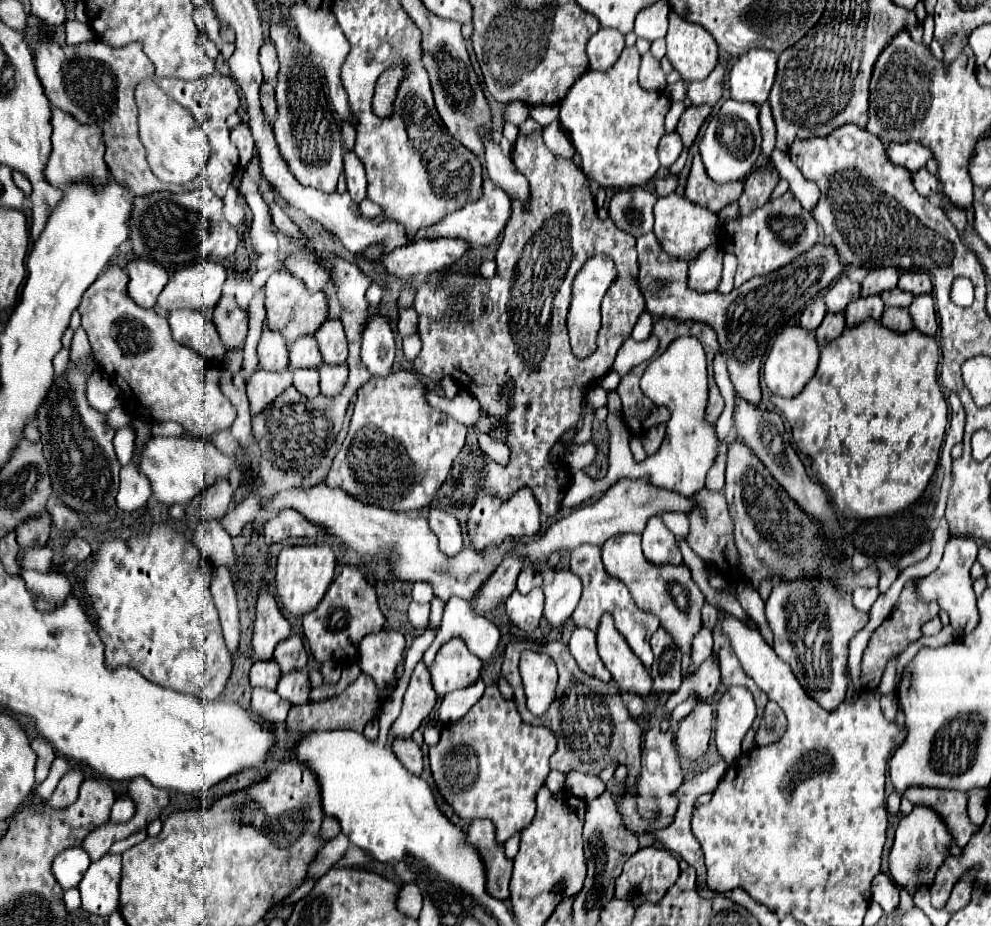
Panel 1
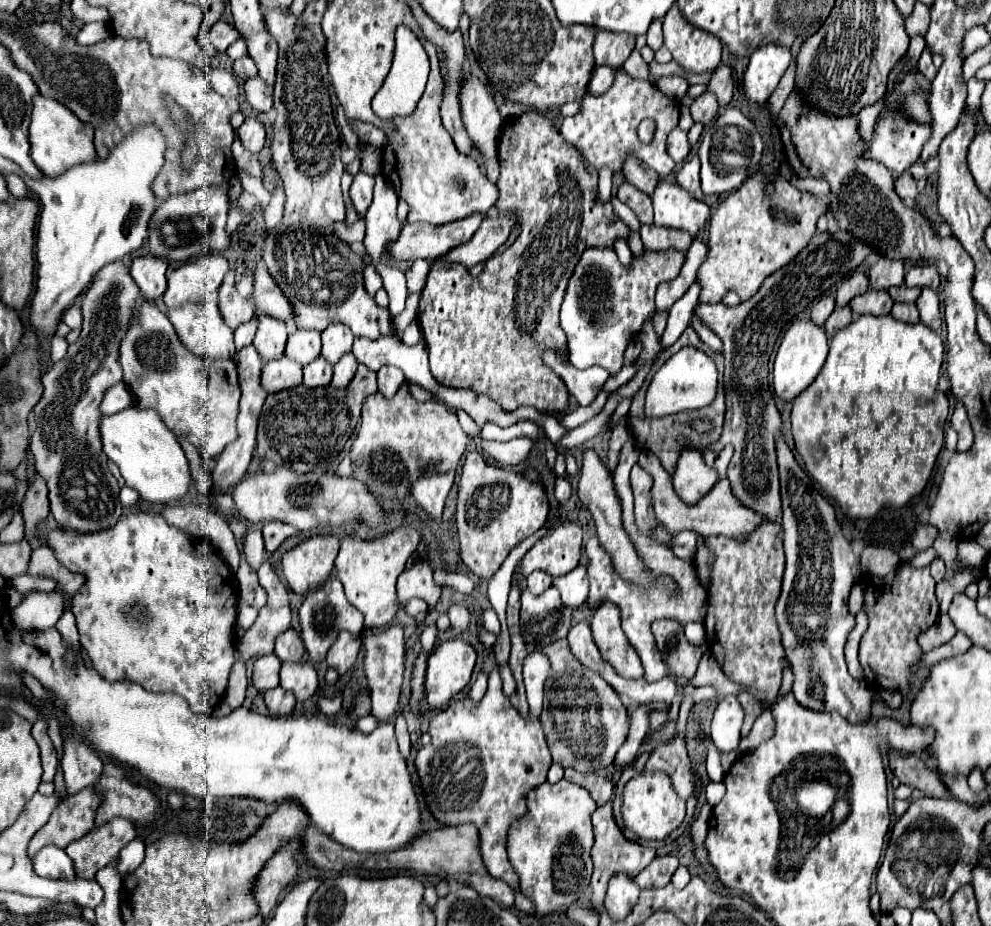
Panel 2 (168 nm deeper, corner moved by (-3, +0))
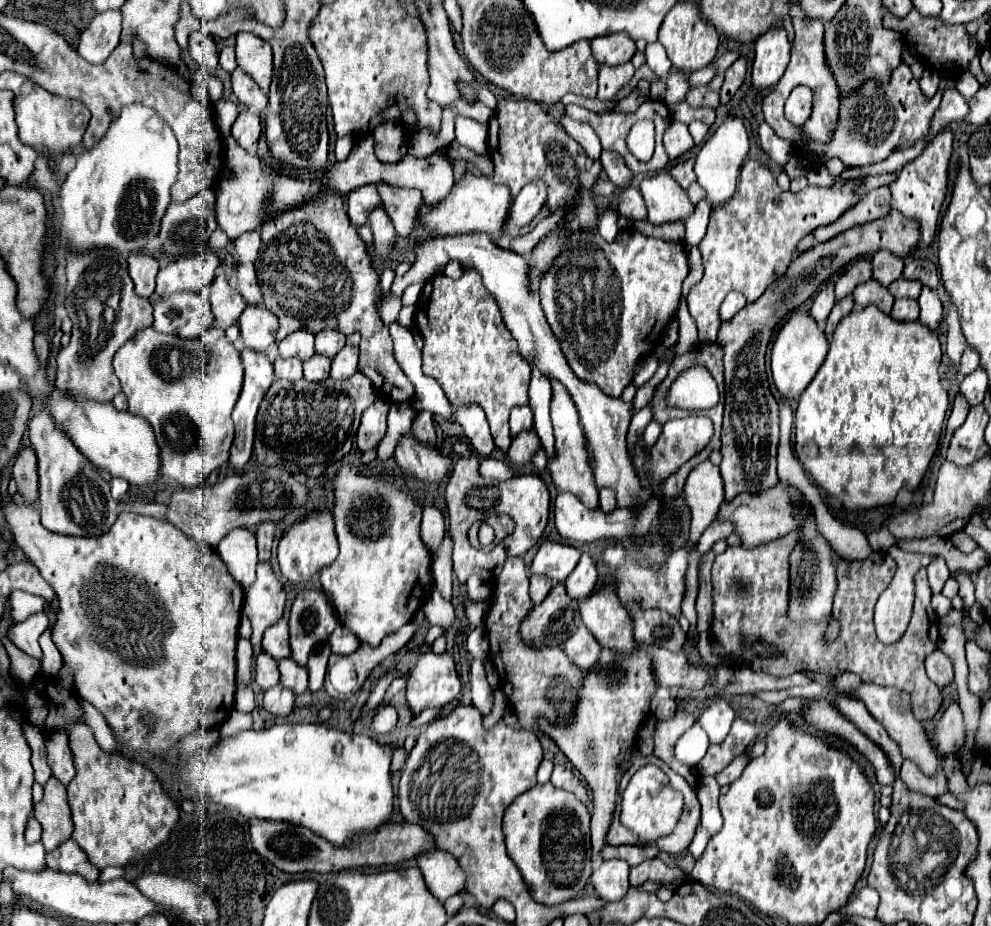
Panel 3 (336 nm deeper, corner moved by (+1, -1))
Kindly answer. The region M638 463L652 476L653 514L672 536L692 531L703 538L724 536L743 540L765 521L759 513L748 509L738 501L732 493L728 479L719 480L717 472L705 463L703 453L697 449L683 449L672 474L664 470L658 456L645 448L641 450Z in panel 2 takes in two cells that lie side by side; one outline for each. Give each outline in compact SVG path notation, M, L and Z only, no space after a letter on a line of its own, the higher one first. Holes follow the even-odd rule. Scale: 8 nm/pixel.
M642 448L638 463L652 476L651 500L653 514L656 516L657 521L663 524L672 536L679 535L680 532L692 531L701 535L703 538L724 536L743 540L747 534L765 521L764 517L760 516L759 513L748 509L748 507L738 501L738 498L732 493L727 478L718 480L707 495L701 497L695 504L689 505L674 492L673 486L671 485L671 474L668 474L664 470L664 466L661 465L658 456L649 452L648 449Z
M691 448L682 450L671 474L674 492L689 505L707 495L718 480L714 468L705 463L703 453Z

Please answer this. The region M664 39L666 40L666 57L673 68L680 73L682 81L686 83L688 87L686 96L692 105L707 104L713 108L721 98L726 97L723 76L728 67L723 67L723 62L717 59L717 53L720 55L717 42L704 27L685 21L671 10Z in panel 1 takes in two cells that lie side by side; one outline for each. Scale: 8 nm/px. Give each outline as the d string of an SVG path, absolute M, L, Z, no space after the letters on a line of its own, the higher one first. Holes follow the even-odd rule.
M673 10L668 15L668 30L664 39L666 40L666 57L673 68L680 73L686 85L705 79L720 63L720 59L717 59L717 53L720 55L717 42L709 32L704 27L685 21Z
M723 62L717 64L710 75L701 81L688 83L687 98L692 105L711 105L713 108L721 98L726 97L723 76L728 67L723 67Z

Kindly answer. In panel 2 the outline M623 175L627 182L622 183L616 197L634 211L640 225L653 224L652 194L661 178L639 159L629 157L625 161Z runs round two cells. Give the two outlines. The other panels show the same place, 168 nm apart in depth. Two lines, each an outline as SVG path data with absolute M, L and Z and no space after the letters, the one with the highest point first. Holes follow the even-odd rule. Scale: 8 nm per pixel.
M635 157L627 158L623 168L623 175L628 183L647 193L648 196L654 194L654 190L661 181L661 178L656 172L653 172L653 169L649 169L647 165L644 165L642 161L635 159Z
M625 182L620 185L616 197L634 211L640 225L653 224L653 202L647 193Z

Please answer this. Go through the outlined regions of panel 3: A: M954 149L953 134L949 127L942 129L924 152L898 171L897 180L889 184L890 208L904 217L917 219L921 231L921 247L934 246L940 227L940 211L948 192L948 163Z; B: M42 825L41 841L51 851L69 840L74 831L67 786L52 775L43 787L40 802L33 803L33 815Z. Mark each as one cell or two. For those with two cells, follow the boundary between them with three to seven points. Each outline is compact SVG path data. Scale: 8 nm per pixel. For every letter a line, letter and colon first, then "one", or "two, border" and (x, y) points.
A: one
B: one

